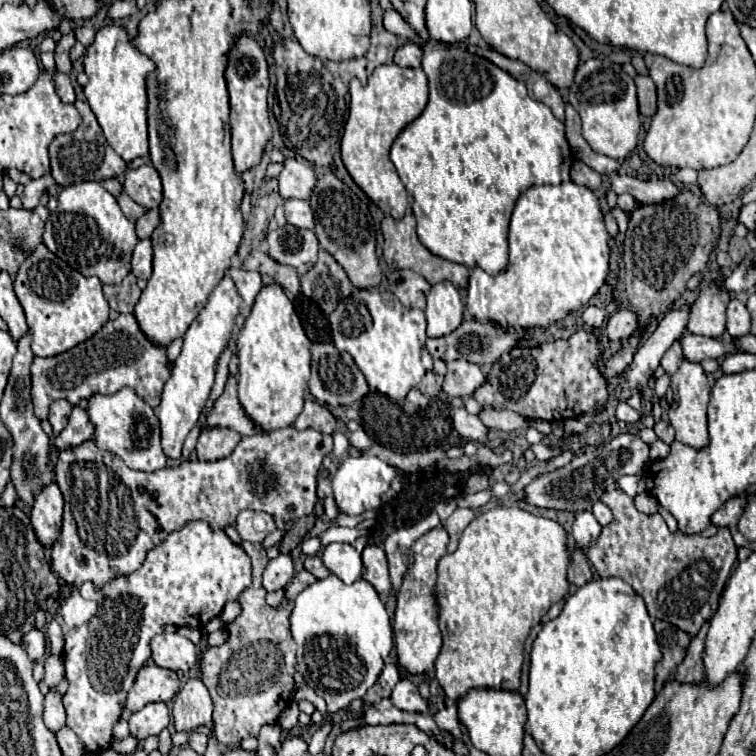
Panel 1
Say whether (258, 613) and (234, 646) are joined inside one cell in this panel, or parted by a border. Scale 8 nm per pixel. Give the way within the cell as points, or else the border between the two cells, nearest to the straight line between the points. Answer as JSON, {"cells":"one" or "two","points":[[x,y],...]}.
{"cells":"one","points":[[239,645]]}

